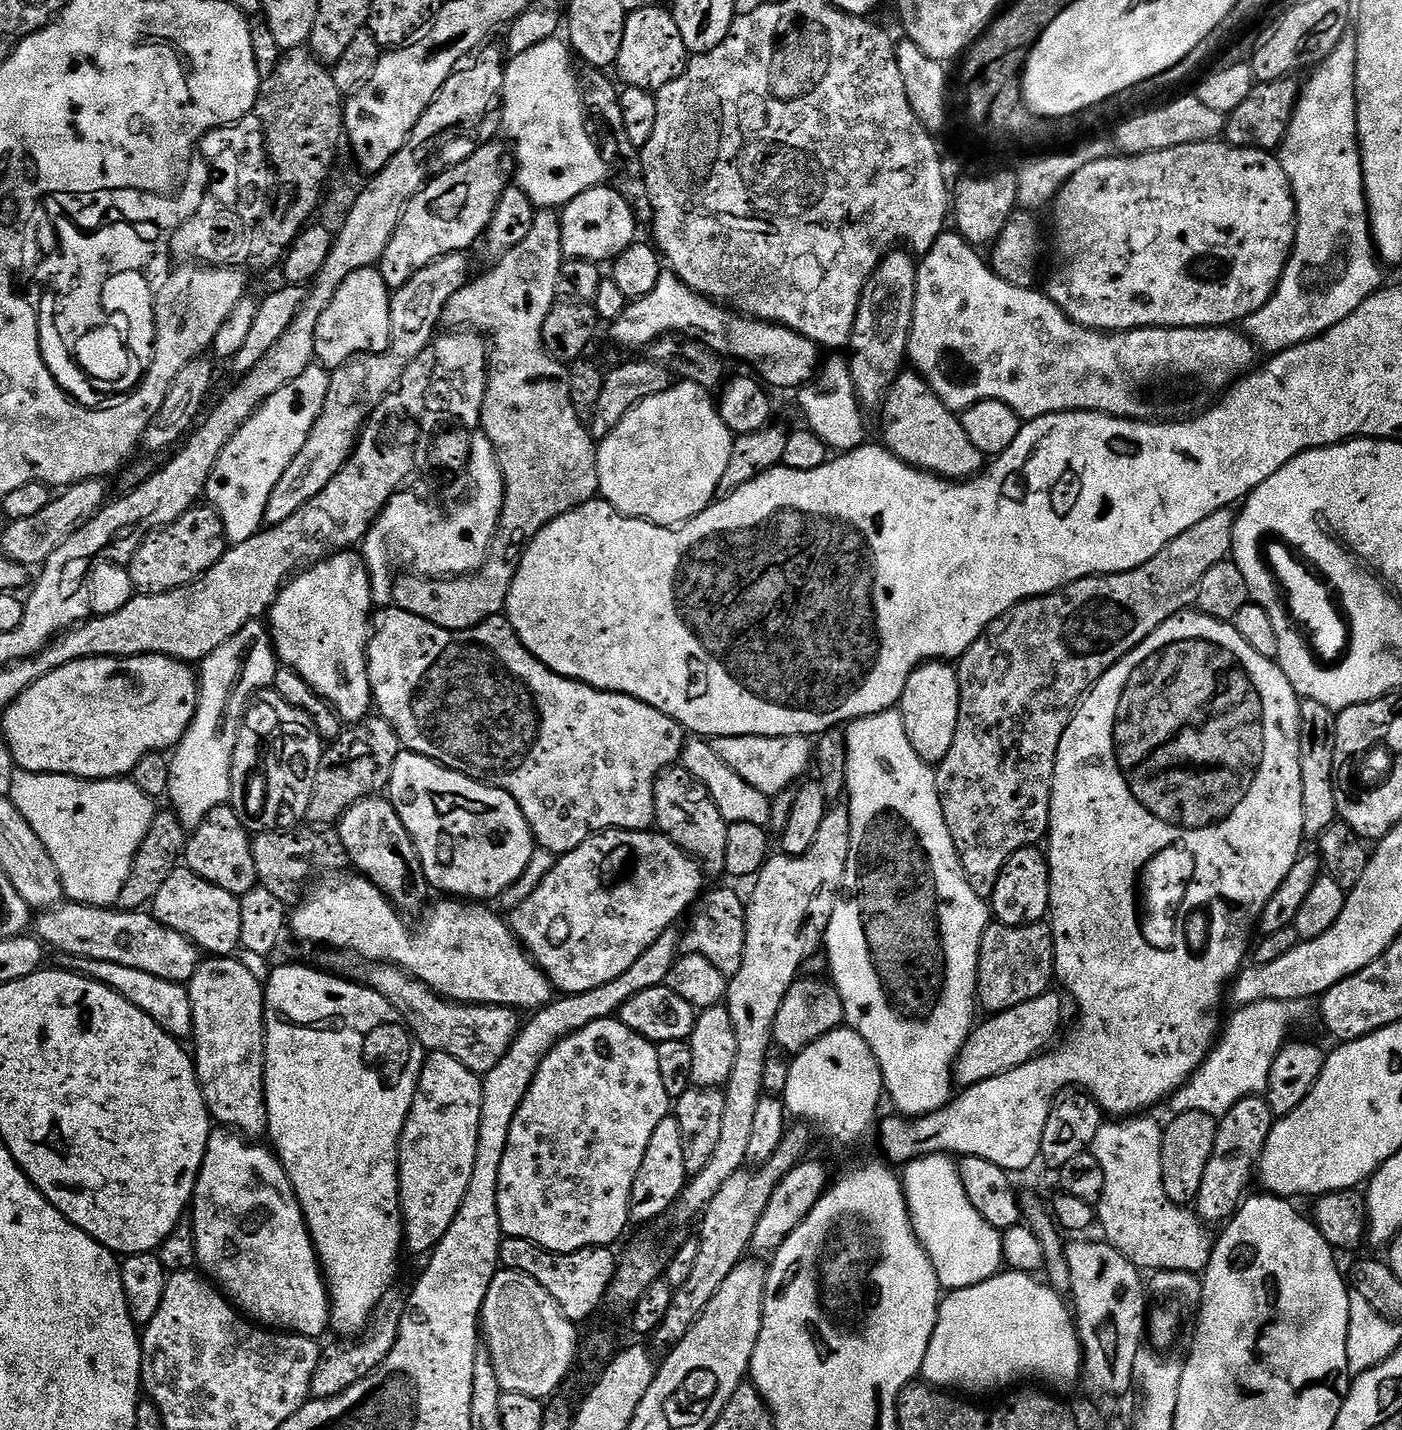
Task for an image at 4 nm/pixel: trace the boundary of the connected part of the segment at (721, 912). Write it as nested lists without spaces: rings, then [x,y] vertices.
[[[716,888],[710,892],[707,893],[708,901],[706,896],[703,903],[691,913],[692,921],[688,929],[682,932],[682,948],[687,954],[698,954],[714,962],[724,976],[731,978],[738,974],[738,966],[742,966],[742,954],[746,950],[746,900],[732,888]]]

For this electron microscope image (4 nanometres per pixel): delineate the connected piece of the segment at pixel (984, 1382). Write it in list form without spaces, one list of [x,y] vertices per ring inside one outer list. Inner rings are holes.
[[[1004,1270],[978,1286],[949,1291],[941,1299],[938,1318],[934,1326],[934,1334],[930,1338],[930,1346],[926,1350],[926,1358],[922,1362],[920,1376],[929,1385],[941,1390],[955,1390],[960,1394],[968,1394],[964,1392],[992,1392],[995,1388],[1004,1388],[1007,1384],[1018,1383],[1019,1380],[1041,1380],[1042,1383],[1053,1384],[1056,1388],[1068,1388],[1076,1379],[1079,1381],[1082,1376],[1082,1349],[1080,1347],[1080,1333],[1076,1331],[1073,1313],[1070,1311],[1069,1305],[1064,1298],[1056,1294],[1052,1288],[1049,1288],[1047,1283],[1040,1281],[1039,1284],[1036,1279],[1035,1275],[1027,1272]]]

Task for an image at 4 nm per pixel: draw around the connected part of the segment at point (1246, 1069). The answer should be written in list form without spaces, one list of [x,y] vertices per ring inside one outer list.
[[[1263,1000],[1237,1007],[1229,1020],[1227,1017],[1208,1057],[1201,1061],[1195,1074],[1172,1093],[1171,1111],[1176,1114],[1205,1112],[1219,1118],[1242,1098],[1267,1093],[1270,1066],[1274,1066],[1274,1058],[1289,1039],[1288,1027],[1295,1020],[1306,1019],[1308,1007],[1306,1000]]]

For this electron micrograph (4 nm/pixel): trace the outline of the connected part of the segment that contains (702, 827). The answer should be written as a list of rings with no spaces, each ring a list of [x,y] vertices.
[[[673,766],[656,776],[654,794],[655,827],[660,835],[669,836],[683,852],[702,865],[705,873],[723,873],[728,823],[722,814],[718,814],[718,806],[714,806],[710,790],[706,790],[706,786],[702,786],[702,782],[698,782],[698,778],[683,766]]]

